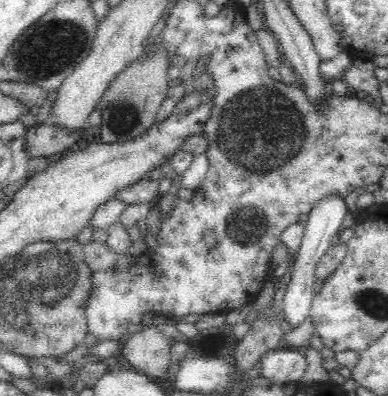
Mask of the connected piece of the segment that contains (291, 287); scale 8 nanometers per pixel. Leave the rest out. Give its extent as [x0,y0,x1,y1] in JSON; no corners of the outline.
[280,196,347,330]

